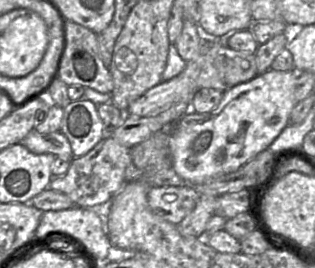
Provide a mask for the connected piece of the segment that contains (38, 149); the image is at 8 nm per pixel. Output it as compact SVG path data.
M33 130L20 143L34 154L52 154L64 160L74 158L68 139L60 131L40 134Z

